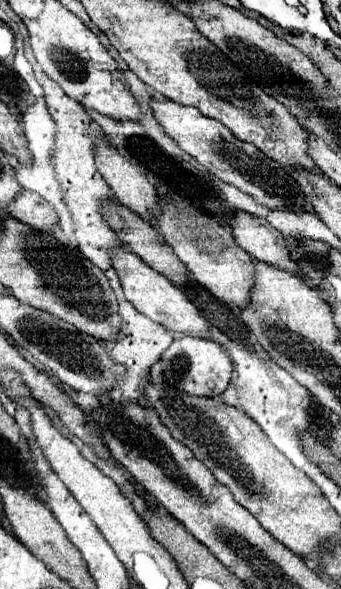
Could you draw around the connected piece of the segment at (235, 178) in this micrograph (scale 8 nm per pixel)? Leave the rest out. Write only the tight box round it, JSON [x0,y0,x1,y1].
[153,96,313,212]

